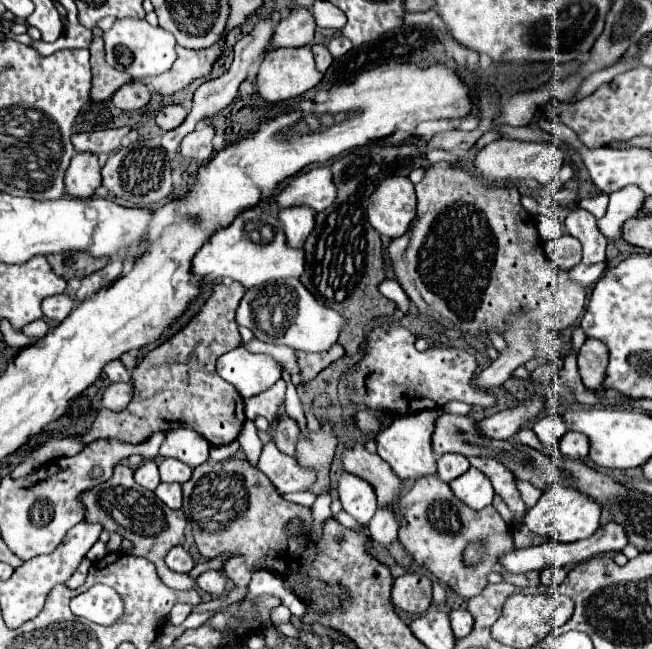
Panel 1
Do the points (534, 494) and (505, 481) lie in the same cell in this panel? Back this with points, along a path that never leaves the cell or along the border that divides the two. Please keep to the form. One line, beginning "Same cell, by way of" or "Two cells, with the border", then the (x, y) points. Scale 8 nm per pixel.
Two cells, with the border (516, 479), (515, 482), (517, 490), (519, 491), (519, 494), (521, 495), (523, 502), (530, 509)

